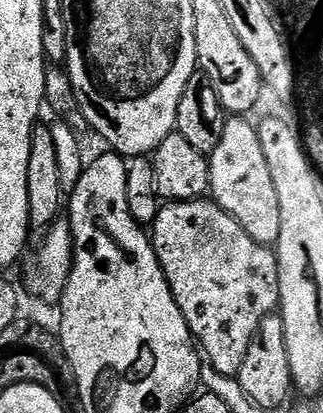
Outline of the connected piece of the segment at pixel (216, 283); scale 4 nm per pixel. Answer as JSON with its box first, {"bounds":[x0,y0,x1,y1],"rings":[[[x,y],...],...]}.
{"bounds":[152,198,279,377],"rings":[[[210,198],[163,203],[152,225],[152,243],[197,347],[216,371],[237,377],[260,322],[279,307],[275,249],[257,244]]]}

